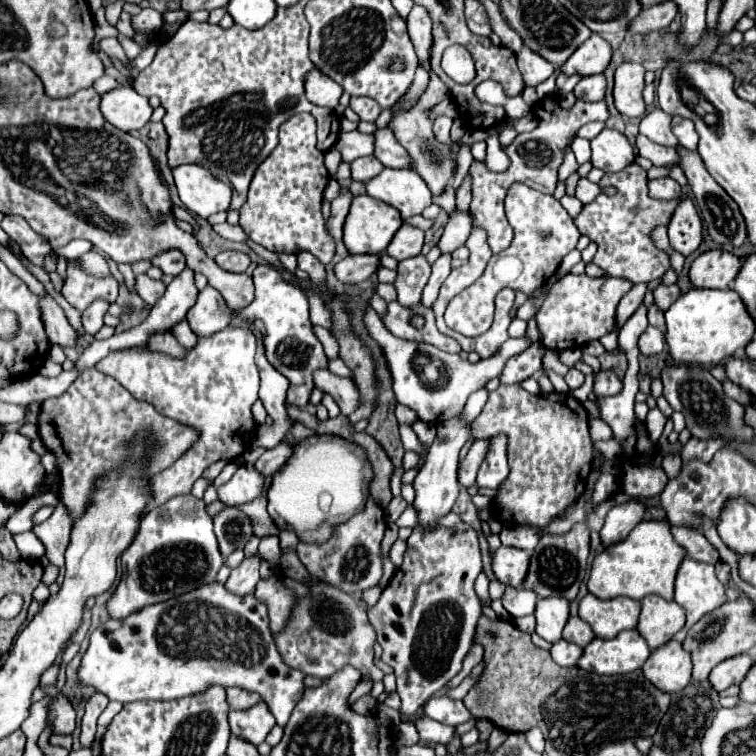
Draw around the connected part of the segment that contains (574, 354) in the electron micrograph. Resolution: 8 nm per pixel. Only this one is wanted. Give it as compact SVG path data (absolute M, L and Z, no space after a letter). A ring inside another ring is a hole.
M566 349L565 351L561 351L560 354L561 362L569 368L573 368L574 364L582 357L581 349Z

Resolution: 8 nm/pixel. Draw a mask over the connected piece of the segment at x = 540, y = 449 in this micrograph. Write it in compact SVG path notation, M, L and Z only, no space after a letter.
M499 385L489 393L487 405L471 423L471 429L473 439L489 439L497 433L507 435L509 477L499 485L493 499L493 513L503 525L535 527L543 537L549 523L585 493L593 449L587 411L573 395L531 395L521 385Z

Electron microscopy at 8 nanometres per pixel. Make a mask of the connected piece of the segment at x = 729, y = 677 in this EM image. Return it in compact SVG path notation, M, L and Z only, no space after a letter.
M737 655L733 659L725 659L721 661L709 675L711 685L715 687L715 691L723 691L731 685L739 685L745 675L749 673L749 669L753 667L753 659L749 655Z

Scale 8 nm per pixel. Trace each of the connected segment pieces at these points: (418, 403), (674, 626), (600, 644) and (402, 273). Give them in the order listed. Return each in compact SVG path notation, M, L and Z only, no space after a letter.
M365 305L363 323L365 323L369 337L379 343L379 347L385 355L397 403L413 409L417 413L417 419L423 423L429 423L429 425L441 425L441 421L457 417L463 411L465 401L473 391L479 391L481 387L485 387L487 381L495 379L503 371L505 361L509 357L513 357L515 353L519 353L531 345L525 337L509 339L507 345L497 355L493 355L489 359L481 359L479 363L469 363L469 361L461 359L459 355L445 353L433 345L417 343L417 341L403 341L399 337L393 337L385 329L381 317L375 313L375 309L371 305Z
M647 595L641 601L637 631L645 637L651 649L665 645L685 625L685 611L675 601L665 601L657 595Z
M629 629L613 639L593 639L583 649L577 667L597 675L631 673L645 663L649 653L651 649L645 645L643 637L635 629Z
M423 255L409 257L407 261L399 261L397 265L397 277L395 277L395 289L397 289L397 301L403 307L413 307L421 301L421 291L429 279L431 265L425 261Z

